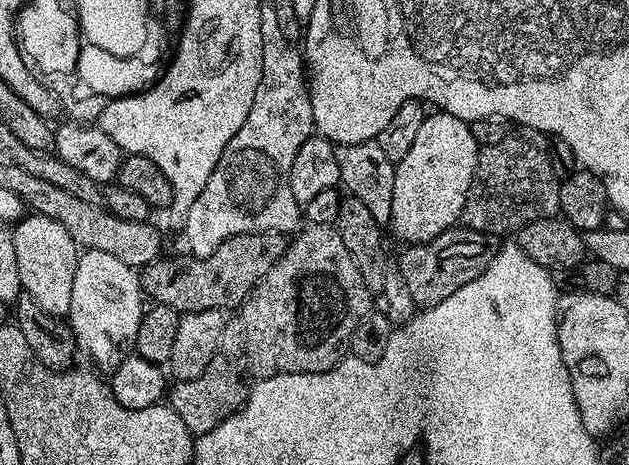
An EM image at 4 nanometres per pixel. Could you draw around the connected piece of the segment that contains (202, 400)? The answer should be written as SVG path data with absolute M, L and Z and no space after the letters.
M228 318L221 333L221 341L213 361L205 373L196 379L176 382L169 391L169 405L185 421L192 436L198 437L212 431L221 421L225 421L233 412L243 406L245 386L239 380L239 358L245 355L245 332L238 318Z

